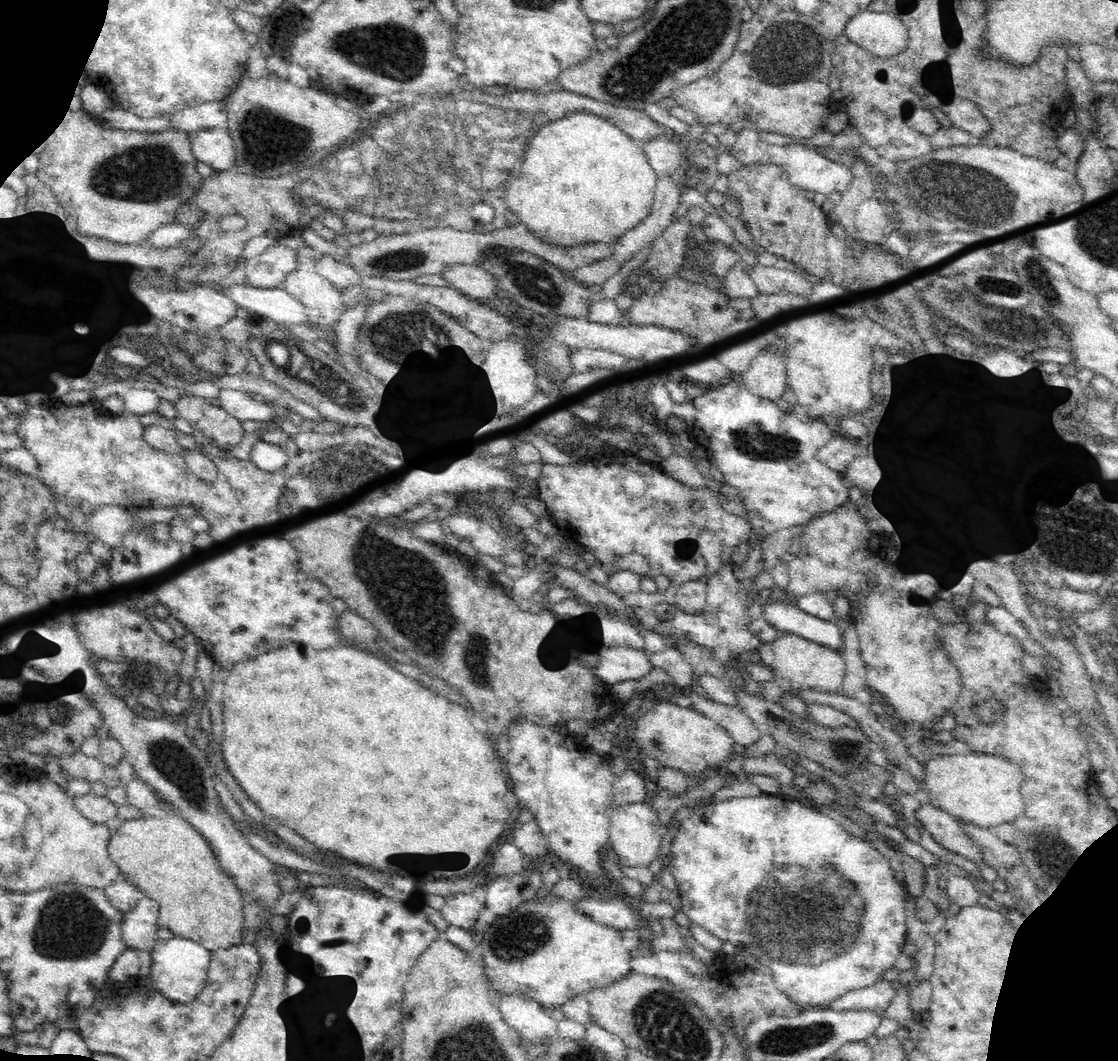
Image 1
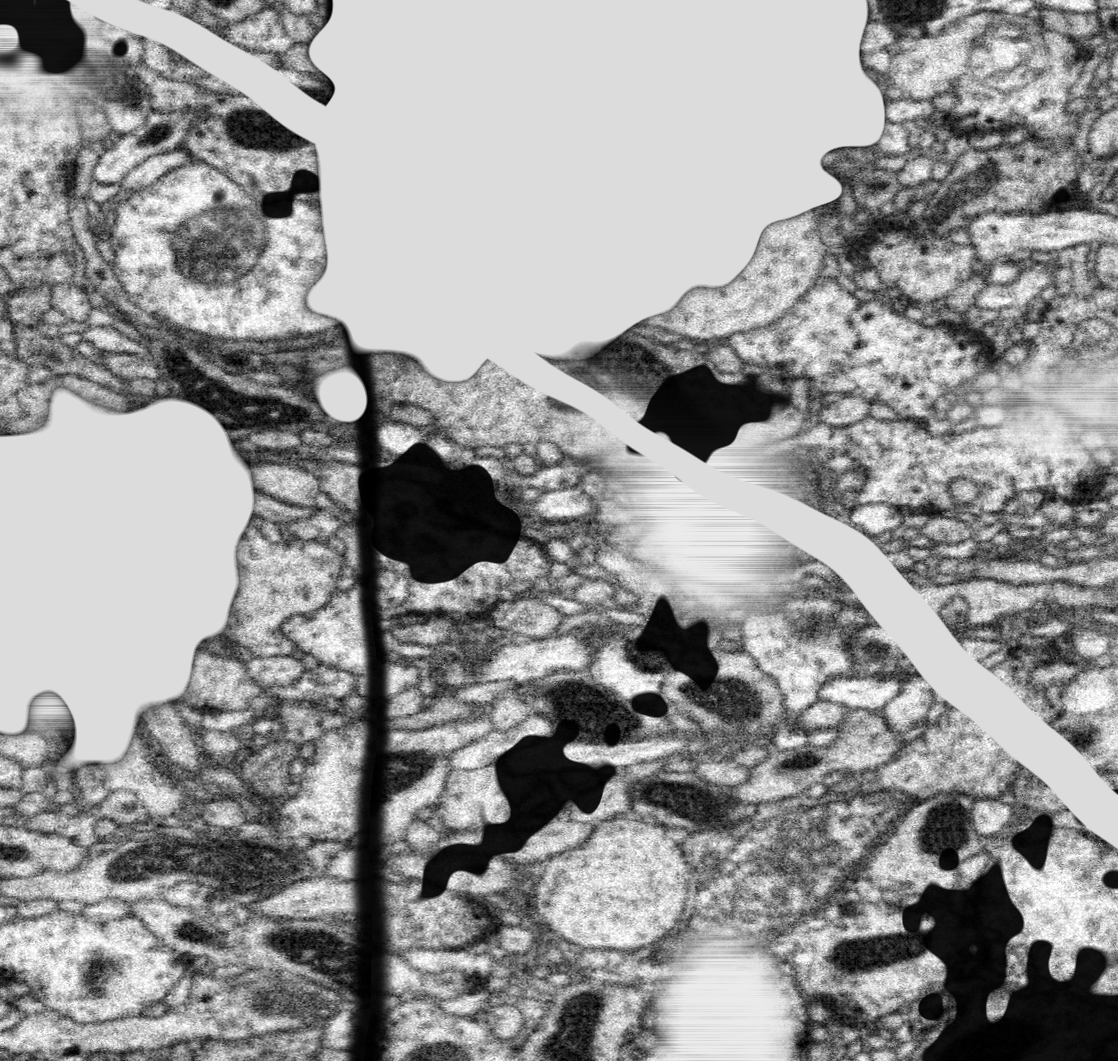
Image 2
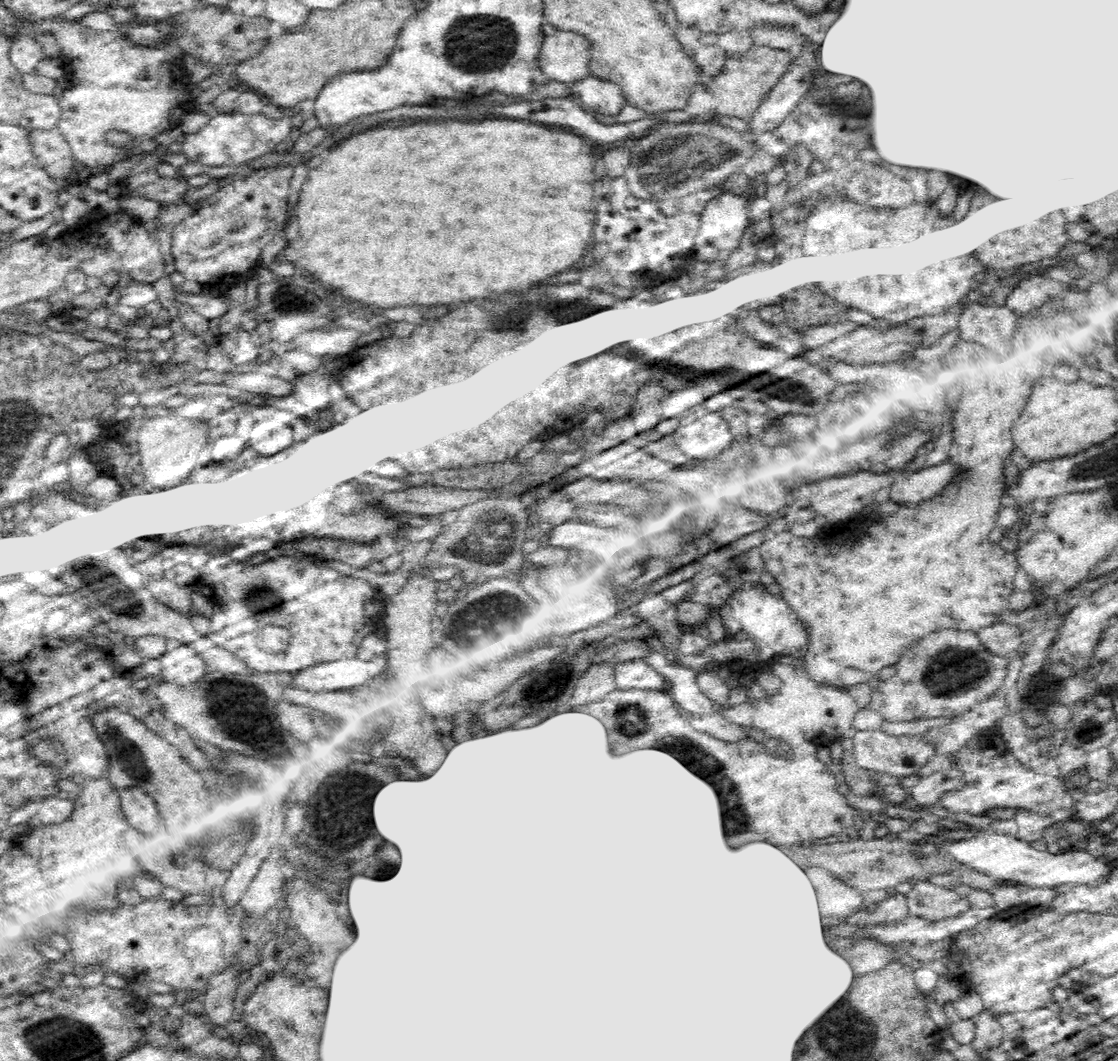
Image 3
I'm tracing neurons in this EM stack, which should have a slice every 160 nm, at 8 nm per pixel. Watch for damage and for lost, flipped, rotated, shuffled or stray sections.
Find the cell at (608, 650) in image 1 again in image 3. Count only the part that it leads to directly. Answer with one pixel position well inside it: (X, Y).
(704, 435)

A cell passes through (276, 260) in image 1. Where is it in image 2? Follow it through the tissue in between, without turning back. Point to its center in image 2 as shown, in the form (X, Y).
(916, 696)

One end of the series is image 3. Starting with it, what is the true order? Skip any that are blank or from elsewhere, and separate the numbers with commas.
3, 2, 1

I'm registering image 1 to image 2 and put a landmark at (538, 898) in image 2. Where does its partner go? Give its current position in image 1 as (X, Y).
(653, 206)

